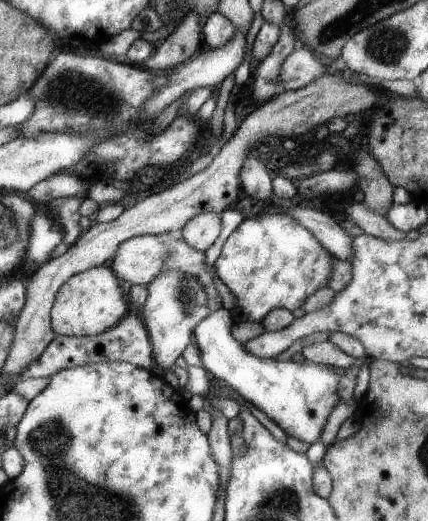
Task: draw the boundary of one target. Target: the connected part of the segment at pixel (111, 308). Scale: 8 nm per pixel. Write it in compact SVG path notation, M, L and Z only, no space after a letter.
M105 264L79 272L59 288L51 308L53 331L62 336L94 336L113 327L127 313L127 301L121 285Z

